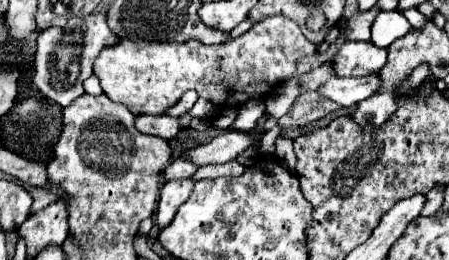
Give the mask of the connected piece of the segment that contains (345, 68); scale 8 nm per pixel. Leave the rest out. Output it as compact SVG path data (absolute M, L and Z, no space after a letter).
M348 41L336 51L332 69L338 77L362 77L380 71L384 63L386 49L380 49L370 41Z

